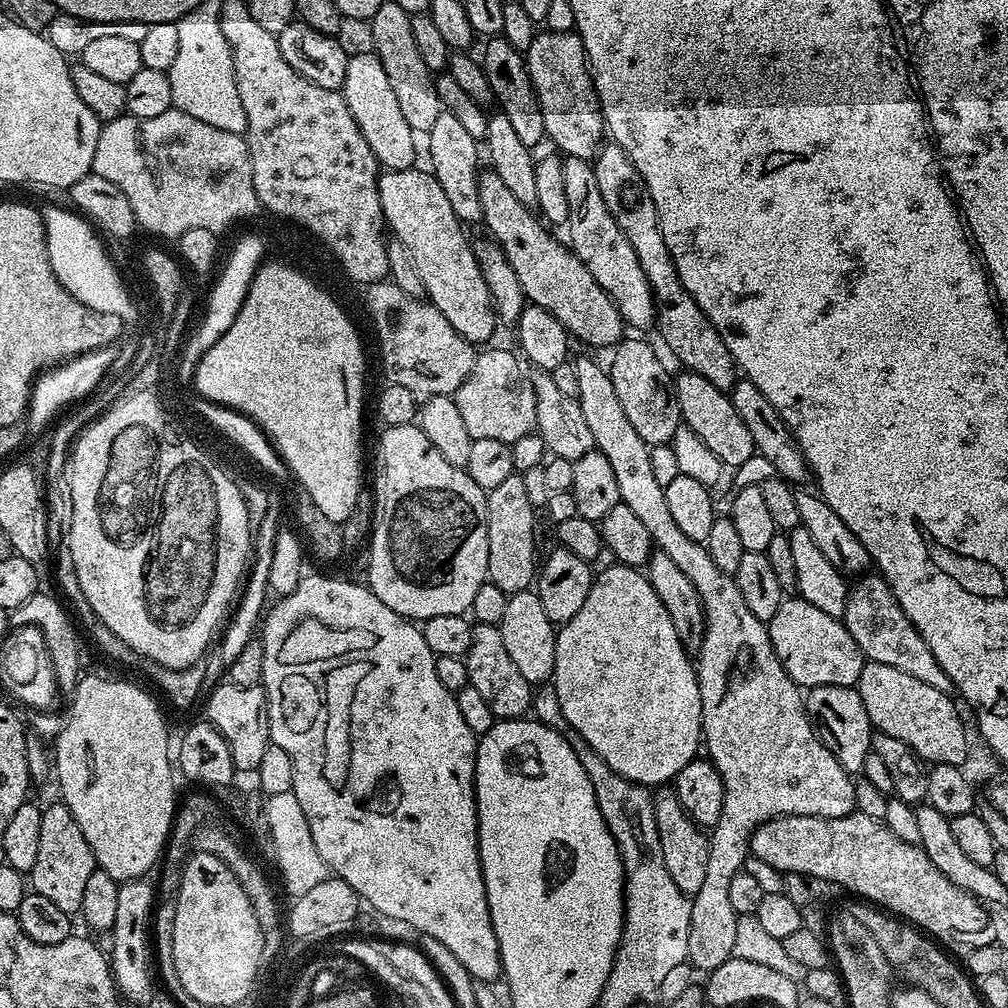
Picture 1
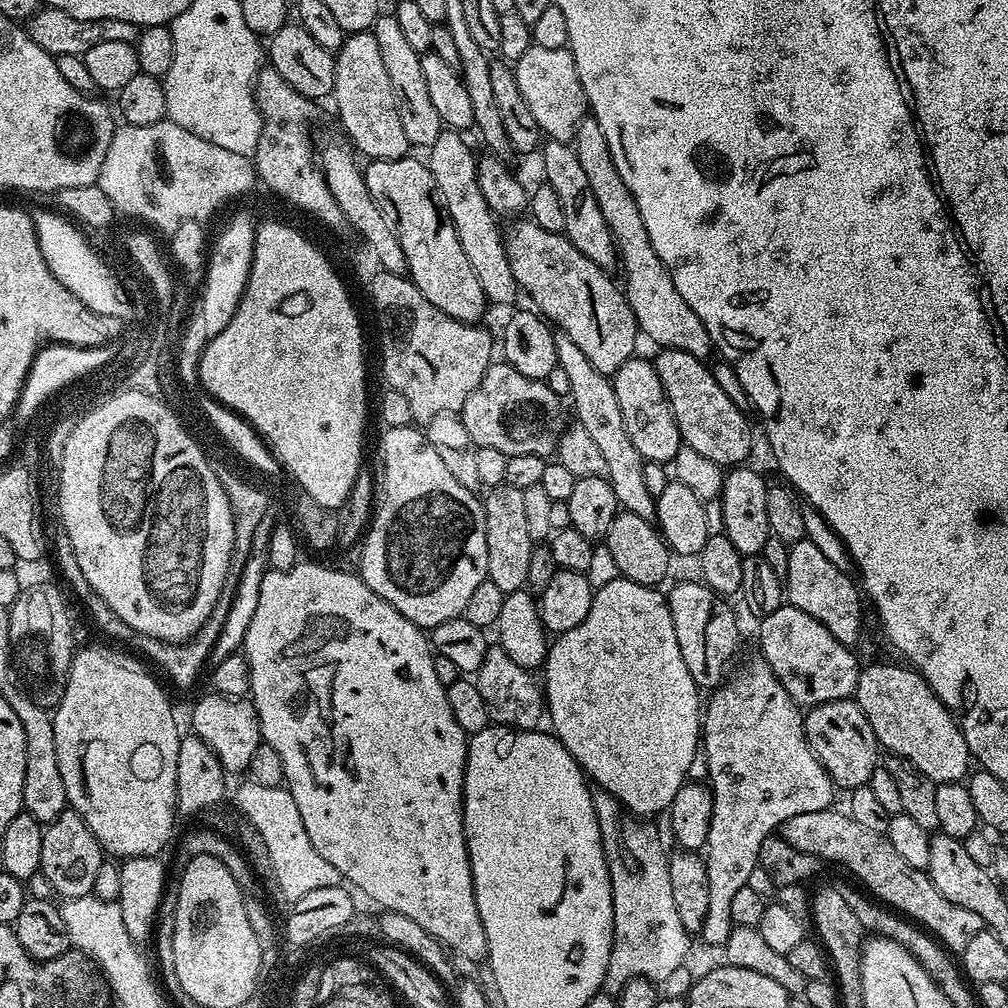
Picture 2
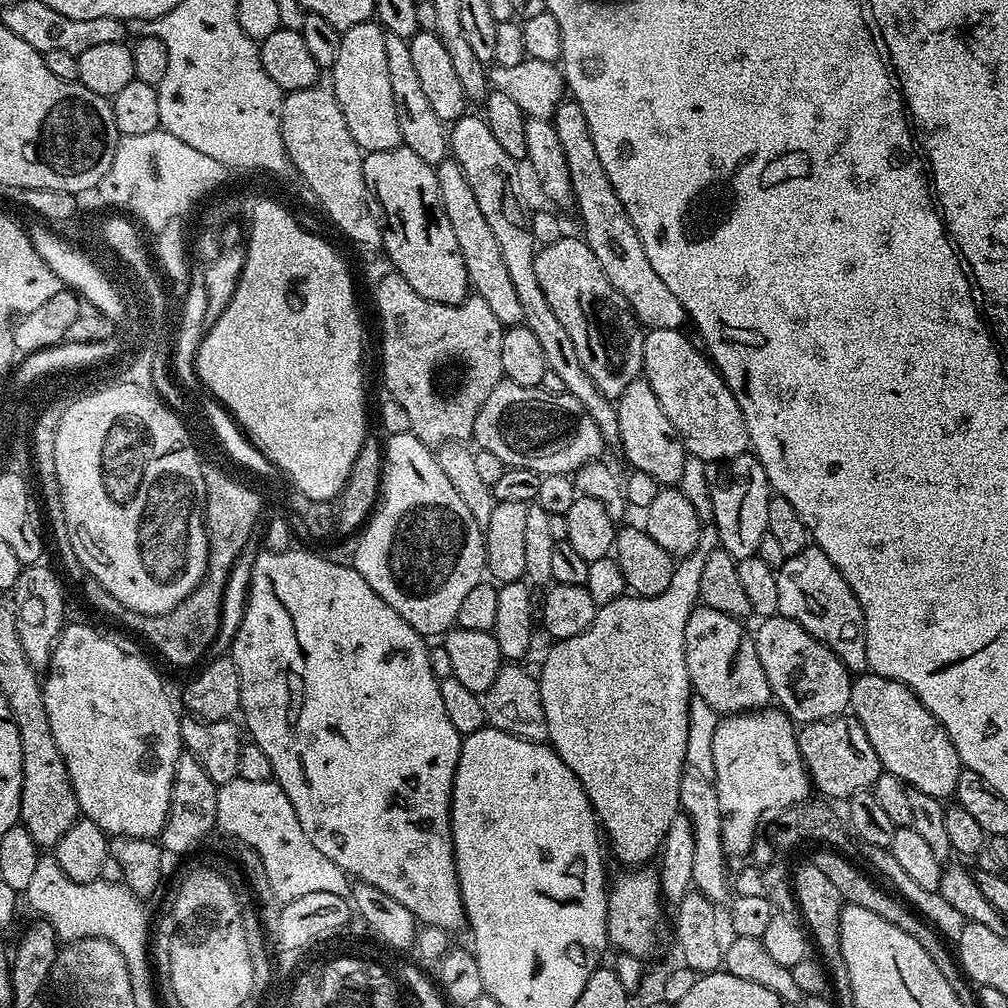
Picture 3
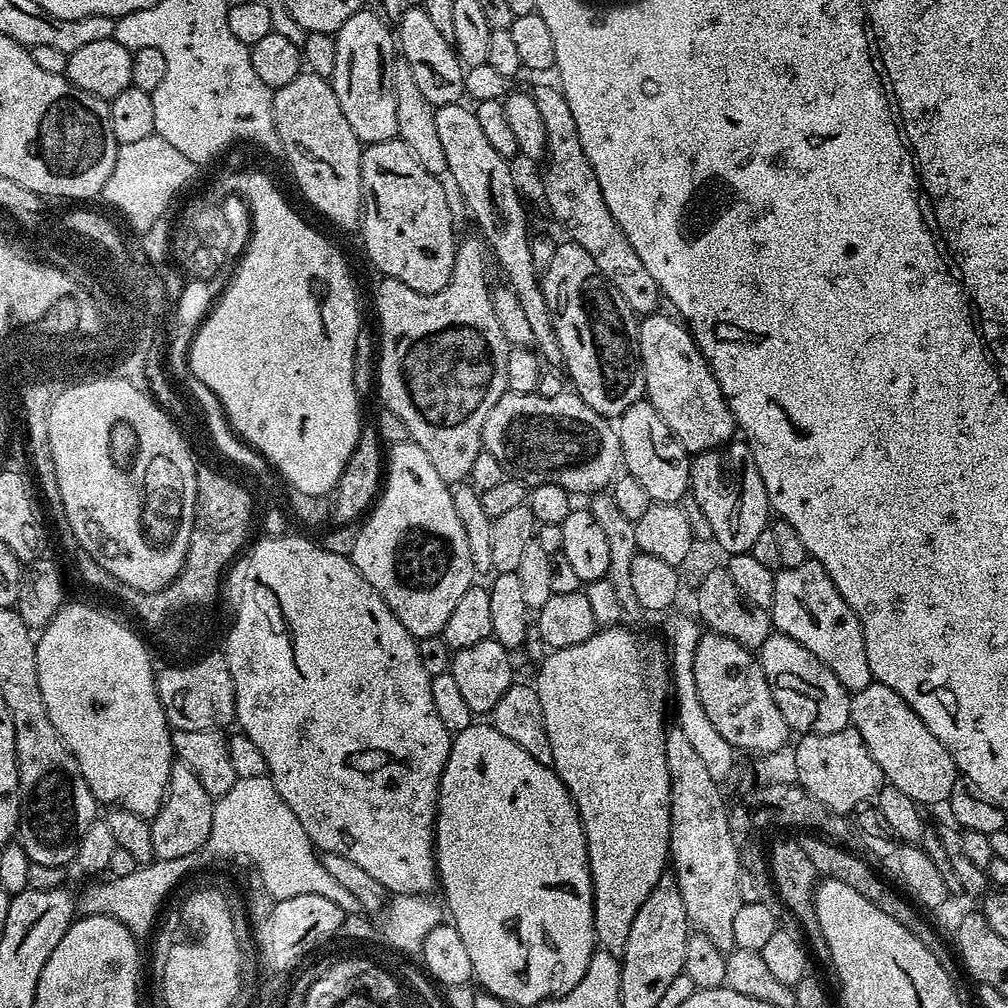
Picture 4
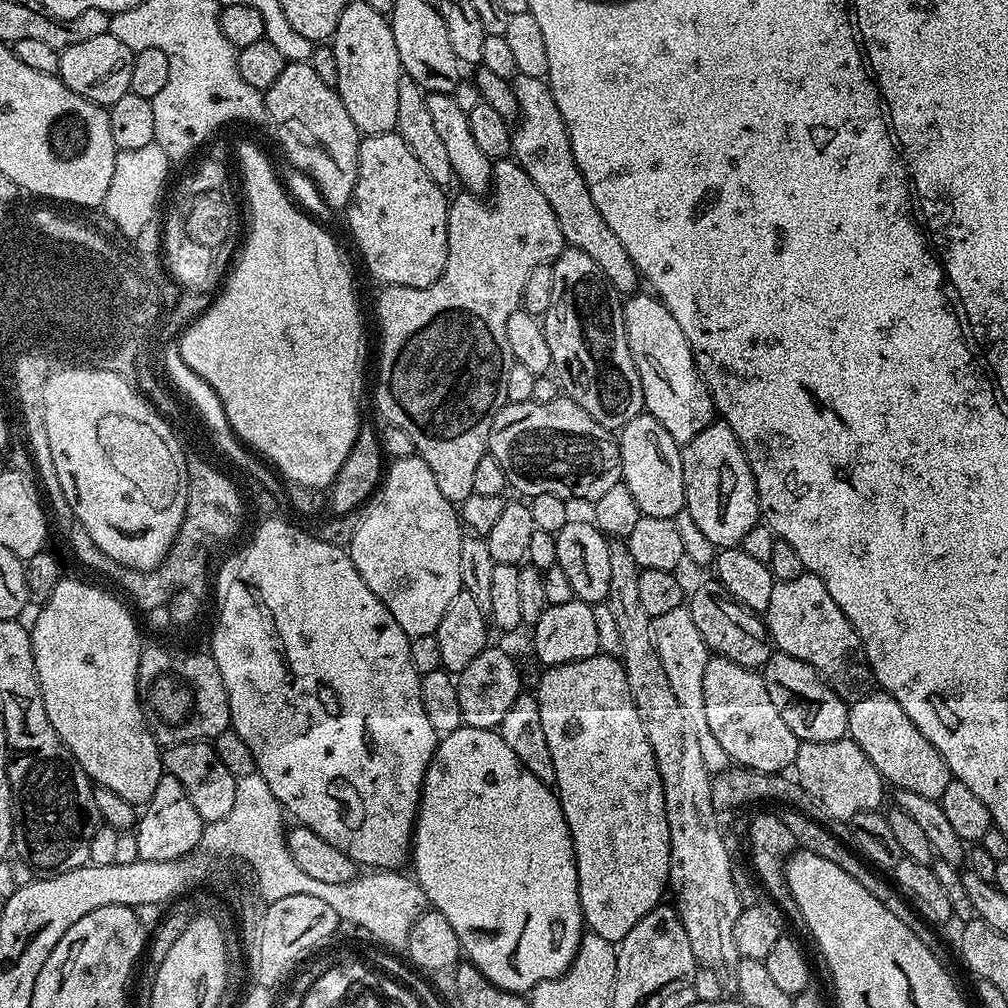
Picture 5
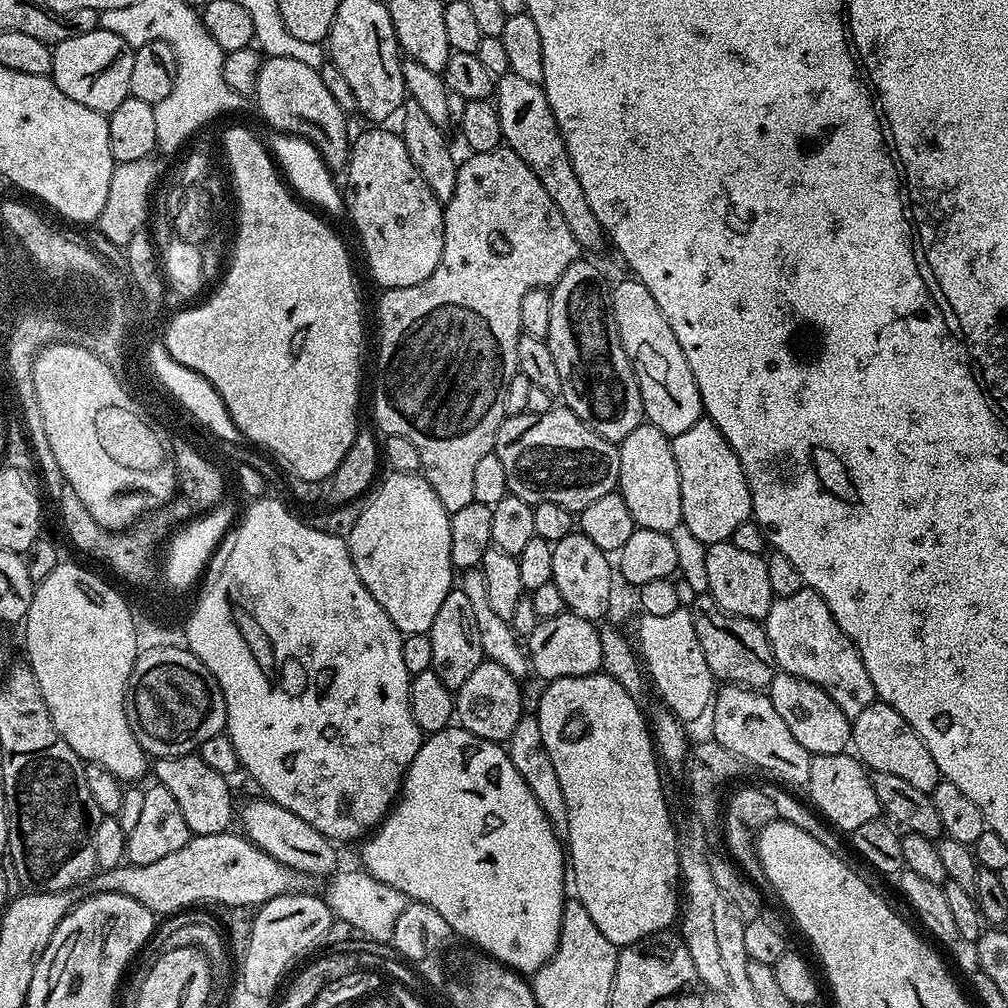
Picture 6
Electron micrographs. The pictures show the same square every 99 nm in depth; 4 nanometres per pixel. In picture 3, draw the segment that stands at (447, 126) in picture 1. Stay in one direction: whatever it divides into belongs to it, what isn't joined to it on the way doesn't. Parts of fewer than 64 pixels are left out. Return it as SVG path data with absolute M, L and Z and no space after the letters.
M451 158L435 165L438 178L438 194L442 194L442 210L446 210L446 218L450 218L450 226L454 230L454 239L458 241L458 250L462 250L462 258L466 262L468 283L480 296L498 322L505 326L522 324L524 315L518 297L514 295L514 286L510 282L510 274L506 270L506 262L502 262L502 250L498 250L498 241L478 206L478 198L474 198L474 190L470 190L470 182L466 182L466 174L462 174L462 166Z

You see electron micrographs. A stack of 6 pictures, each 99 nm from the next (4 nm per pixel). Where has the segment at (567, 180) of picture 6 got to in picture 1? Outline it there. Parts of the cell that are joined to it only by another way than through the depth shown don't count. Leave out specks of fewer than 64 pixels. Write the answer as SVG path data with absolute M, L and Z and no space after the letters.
M608 142L596 153L591 166L594 179L598 181L598 191L602 193L602 202L606 202L606 210L610 210L622 234L630 238L630 246L634 246L634 254L638 254L642 272L650 282L658 305L654 324L657 329L660 327L660 336L664 339L665 346L684 363L683 367L687 371L702 374L702 378L706 378L706 382L716 388L731 389L738 372L736 361L730 350L726 350L726 342L722 342L718 330L714 330L706 314L702 314L698 302L694 302L686 286L682 286L682 278L678 278L678 270L662 238L654 198L650 198L648 188L640 179L634 162L628 157L626 150L622 150L622 146Z

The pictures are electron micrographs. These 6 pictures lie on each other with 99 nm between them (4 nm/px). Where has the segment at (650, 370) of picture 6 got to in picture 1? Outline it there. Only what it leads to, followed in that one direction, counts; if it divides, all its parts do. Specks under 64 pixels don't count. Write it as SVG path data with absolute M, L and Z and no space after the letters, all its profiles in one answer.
M687 370L681 373L681 376L677 375L674 380L681 421L692 428L694 434L702 438L702 442L706 442L706 447L714 454L714 458L718 458L732 470L742 466L748 458L757 454L757 448L746 423L742 422L738 410L732 405L731 395L725 389L708 384L702 374Z

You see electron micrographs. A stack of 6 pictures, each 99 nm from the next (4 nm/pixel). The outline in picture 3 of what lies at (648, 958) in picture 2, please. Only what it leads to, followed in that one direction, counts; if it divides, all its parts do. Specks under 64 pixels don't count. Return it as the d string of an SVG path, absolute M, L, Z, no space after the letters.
M636 866L631 870L624 870L624 873L617 878L616 881L611 881L608 890L608 939L610 941L611 947L619 950L625 956L638 956L641 958L648 958L648 955L656 948L656 935L660 932L660 919L664 916L664 908L666 909L666 901L663 896L660 895L660 874L655 867L652 866Z

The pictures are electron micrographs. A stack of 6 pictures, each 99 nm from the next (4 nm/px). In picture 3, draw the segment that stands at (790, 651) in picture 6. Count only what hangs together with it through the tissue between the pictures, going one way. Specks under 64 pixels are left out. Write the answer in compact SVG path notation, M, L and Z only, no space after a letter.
M809 546L798 554L787 557L782 567L776 569L778 582L779 615L798 622L816 640L820 640L846 665L849 673L869 671L864 637L864 615L854 590L842 578L838 566L826 558L821 548Z

